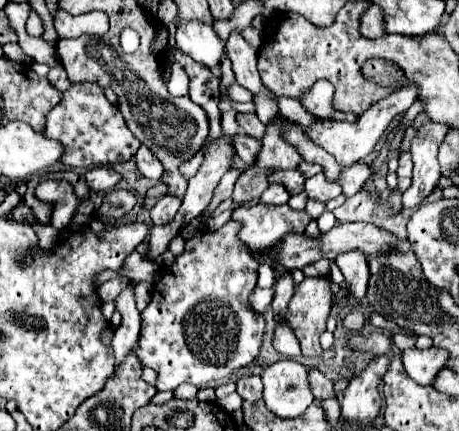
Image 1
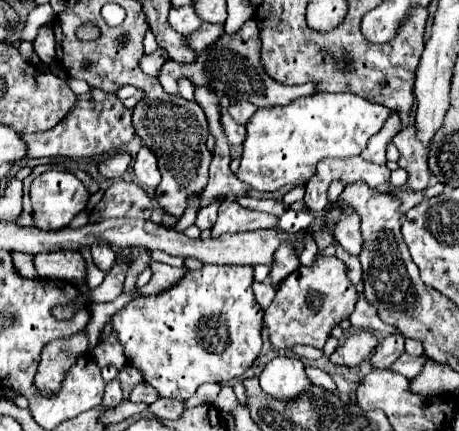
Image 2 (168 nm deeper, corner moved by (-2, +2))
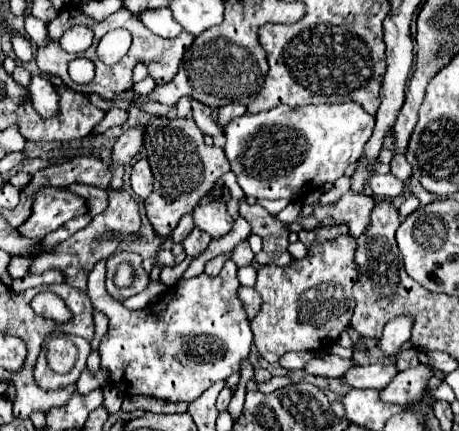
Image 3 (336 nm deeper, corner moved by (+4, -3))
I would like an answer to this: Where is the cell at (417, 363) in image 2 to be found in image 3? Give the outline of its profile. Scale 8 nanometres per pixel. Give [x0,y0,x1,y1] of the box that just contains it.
[343,361,397,389]

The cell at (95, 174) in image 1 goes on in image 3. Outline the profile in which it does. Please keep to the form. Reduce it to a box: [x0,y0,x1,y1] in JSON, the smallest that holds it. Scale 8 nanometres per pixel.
[111,127,143,165]

